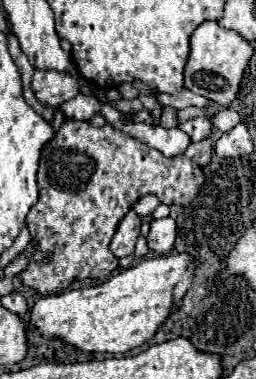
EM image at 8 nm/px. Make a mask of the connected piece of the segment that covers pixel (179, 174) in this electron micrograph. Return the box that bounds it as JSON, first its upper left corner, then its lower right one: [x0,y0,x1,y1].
[19,121,203,295]

